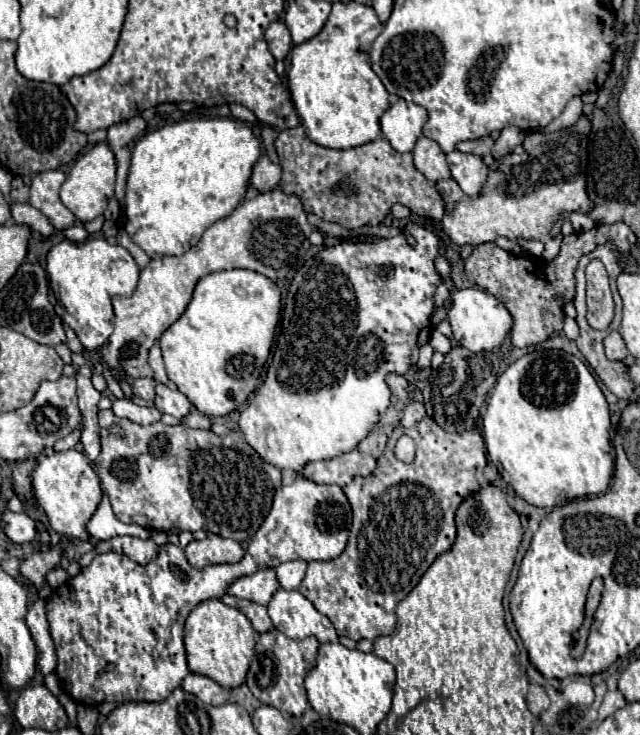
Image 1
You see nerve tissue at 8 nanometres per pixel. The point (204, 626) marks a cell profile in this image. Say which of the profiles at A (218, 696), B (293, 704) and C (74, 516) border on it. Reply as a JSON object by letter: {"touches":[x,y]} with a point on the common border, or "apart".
{"A":{"touches":[210,678]},"B":{"touches":[252,659]},"C":"apart"}

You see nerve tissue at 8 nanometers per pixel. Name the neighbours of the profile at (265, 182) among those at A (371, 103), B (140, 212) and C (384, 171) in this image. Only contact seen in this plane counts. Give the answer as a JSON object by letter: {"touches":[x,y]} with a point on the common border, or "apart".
{"A":"apart","B":{"touches":[252,169]},"C":{"touches":[281,173]}}

